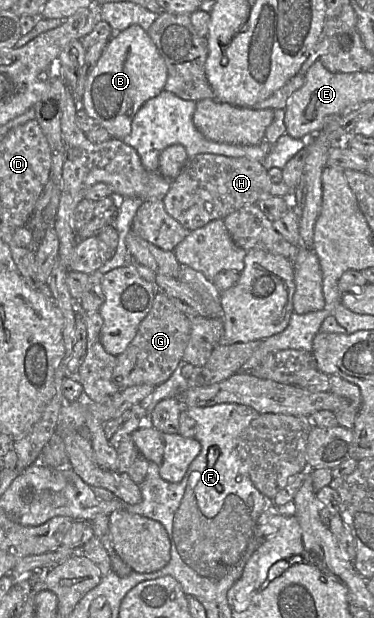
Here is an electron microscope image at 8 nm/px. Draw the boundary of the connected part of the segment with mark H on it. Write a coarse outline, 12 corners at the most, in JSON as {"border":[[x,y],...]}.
{"border":[[201,153],[163,199],[189,231],[291,198],[256,160]]}

